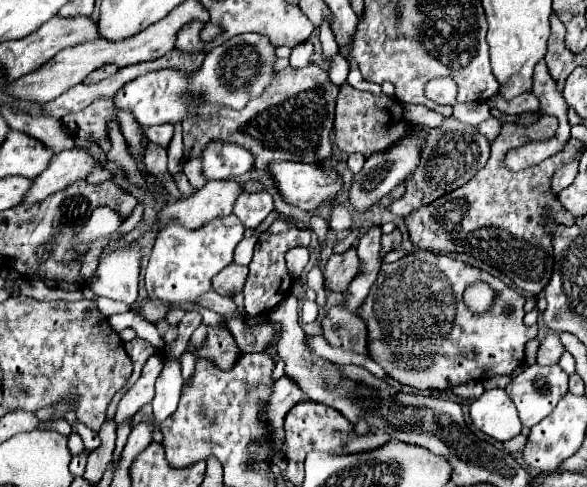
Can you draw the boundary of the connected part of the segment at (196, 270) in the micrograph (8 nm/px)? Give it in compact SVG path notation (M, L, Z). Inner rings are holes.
M234 214L226 218L216 218L194 232L178 226L178 222L170 222L164 230L158 232L144 278L150 298L160 298L172 304L170 312L166 314L166 320L172 326L182 320L190 304L196 304L198 296L212 290L212 276L216 276L232 262L232 252L242 240L242 232L244 226L242 222L238 222L238 218L234 218Z

